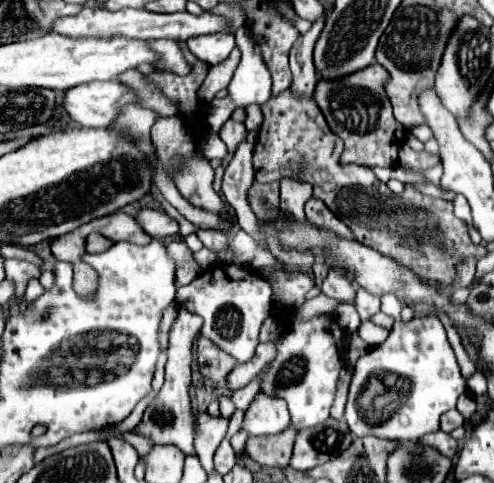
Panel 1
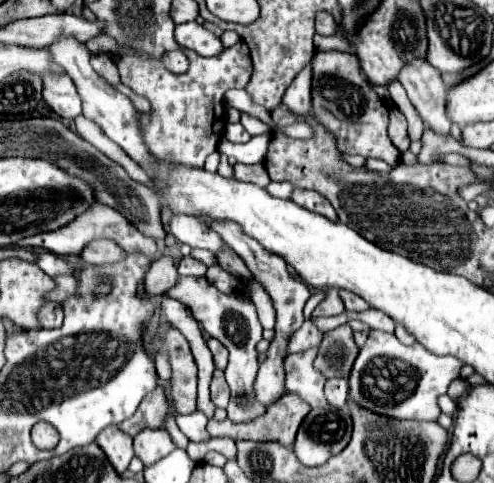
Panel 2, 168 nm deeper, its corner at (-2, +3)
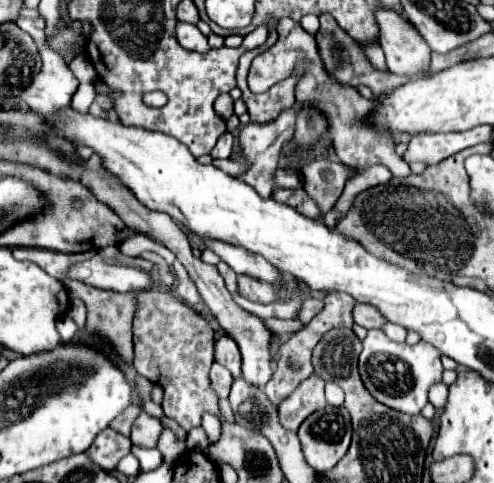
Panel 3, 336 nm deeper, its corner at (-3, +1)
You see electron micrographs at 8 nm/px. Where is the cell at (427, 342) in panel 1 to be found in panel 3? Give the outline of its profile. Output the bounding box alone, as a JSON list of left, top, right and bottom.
[360,329,442,415]

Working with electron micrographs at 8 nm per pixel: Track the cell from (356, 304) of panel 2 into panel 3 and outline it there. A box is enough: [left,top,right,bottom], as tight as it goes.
[352,303,386,329]

